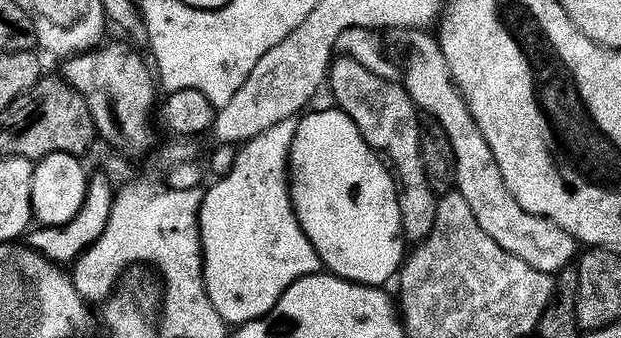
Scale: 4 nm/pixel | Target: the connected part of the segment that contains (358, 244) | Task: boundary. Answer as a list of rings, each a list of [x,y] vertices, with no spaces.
[[[338,109],[330,110],[331,111],[308,110],[306,114],[296,122],[295,136],[293,137],[293,145],[291,146],[291,158],[289,160],[289,190],[291,192],[291,204],[295,210],[297,221],[305,233],[305,237],[309,237],[313,249],[319,255],[320,264],[322,264],[330,274],[337,275],[341,279],[350,279],[352,283],[383,285],[386,284],[385,281],[390,275],[392,278],[392,276],[398,272],[405,258],[405,250],[403,251],[405,236],[403,234],[403,222],[401,221],[401,209],[399,208],[399,193],[395,177],[381,156],[367,144],[365,137],[361,137],[357,125],[353,125],[353,121],[350,117],[348,117],[344,111]]]

